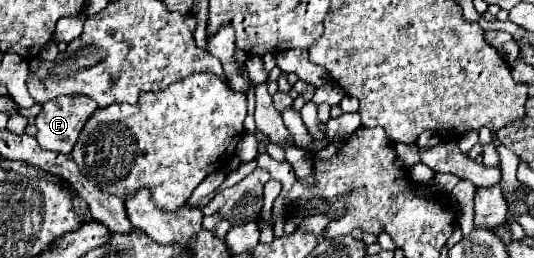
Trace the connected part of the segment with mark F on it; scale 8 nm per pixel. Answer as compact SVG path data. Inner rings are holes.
M60 96L54 102L46 102L36 116L38 144L44 150L70 154L88 116L98 110L88 96Z

